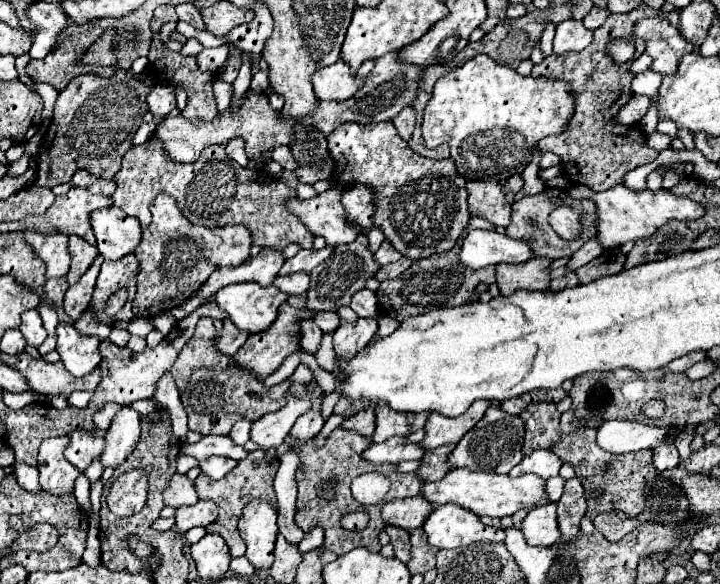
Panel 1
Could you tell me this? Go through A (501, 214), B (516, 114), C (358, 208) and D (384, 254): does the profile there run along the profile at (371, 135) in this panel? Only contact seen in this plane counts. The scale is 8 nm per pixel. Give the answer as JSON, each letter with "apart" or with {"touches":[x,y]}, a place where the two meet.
{"A":{"touches":[467,198]},"B":{"touches":[457,170]},"C":{"touches":[373,196]},"D":{"touches":[394,246]}}

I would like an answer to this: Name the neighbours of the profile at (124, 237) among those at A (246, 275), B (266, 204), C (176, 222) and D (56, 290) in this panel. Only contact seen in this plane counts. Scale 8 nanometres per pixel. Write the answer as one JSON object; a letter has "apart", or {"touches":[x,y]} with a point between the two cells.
{"A":"apart","B":{"touches":[129,215]},"C":{"touches":[139,242]},"D":"apart"}

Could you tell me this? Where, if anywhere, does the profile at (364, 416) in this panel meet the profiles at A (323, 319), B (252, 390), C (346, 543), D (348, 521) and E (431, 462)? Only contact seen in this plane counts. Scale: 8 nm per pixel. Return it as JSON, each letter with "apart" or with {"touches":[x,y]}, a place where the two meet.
{"A":"apart","B":"apart","C":{"touches":[356,432]},"D":"apart","E":"apart"}

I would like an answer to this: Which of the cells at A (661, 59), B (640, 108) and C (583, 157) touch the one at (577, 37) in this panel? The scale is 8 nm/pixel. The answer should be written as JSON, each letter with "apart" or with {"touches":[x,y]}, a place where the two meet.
{"A":"apart","B":"apart","C":{"touches":[574,51]}}

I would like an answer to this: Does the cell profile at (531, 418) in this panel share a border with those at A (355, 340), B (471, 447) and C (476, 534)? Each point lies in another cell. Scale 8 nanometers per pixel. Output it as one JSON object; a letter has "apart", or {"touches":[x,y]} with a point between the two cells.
{"A":"apart","B":{"touches":[524,434]},"C":"apart"}

